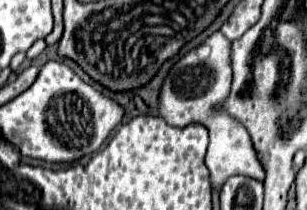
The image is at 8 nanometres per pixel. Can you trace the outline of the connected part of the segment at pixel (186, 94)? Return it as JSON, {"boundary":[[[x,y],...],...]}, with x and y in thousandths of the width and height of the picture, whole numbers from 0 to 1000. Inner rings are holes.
{"boundary":[[[704,148],[658,214],[645,214],[638,233],[580,281],[580,300],[554,329],[521,443],[521,548],[541,586],[567,605],[612,605],[619,586],[651,586],[678,614],[684,681],[671,795],[684,814],[691,890],[723,890],[723,871],[762,824],[840,862],[860,862],[866,833],[853,814],[853,786],[840,776],[840,748],[827,738],[827,700],[801,605],[788,605],[788,586],[769,586],[762,557],[723,529],[736,452],[749,443],[749,395],[749,195],[717,148]]]}

